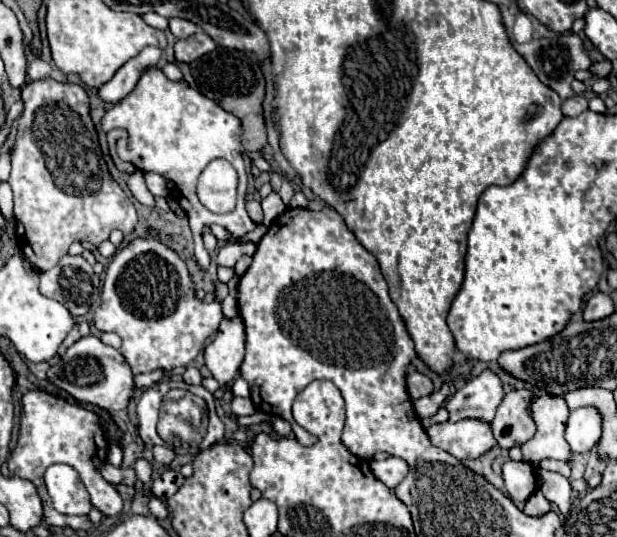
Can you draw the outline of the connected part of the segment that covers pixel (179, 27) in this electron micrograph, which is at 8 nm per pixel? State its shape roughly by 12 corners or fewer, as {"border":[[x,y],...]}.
{"border":[[171,19],[169,29],[177,39],[193,35],[197,25]]}

